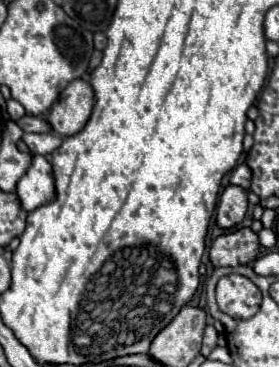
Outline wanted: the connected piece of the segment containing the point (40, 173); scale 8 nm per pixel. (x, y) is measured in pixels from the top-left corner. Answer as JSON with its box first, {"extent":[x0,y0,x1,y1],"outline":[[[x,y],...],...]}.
{"extent":[17,154,55,210],"outline":[[[35,154],[33,164],[25,172],[25,176],[19,180],[17,190],[21,206],[25,210],[35,210],[43,204],[49,204],[55,200],[55,178],[53,168],[45,160],[45,156]]]}

